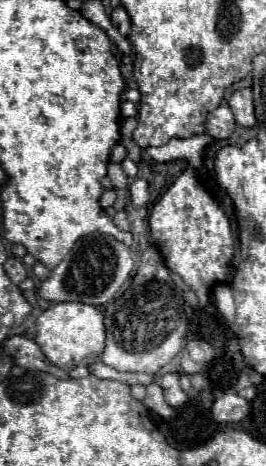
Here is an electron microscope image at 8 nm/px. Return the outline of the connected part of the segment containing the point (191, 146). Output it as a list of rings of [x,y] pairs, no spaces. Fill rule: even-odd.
[[[201,134],[201,136],[191,136],[185,140],[169,140],[165,146],[159,148],[147,148],[145,152],[149,154],[149,158],[153,158],[155,162],[171,162],[171,160],[187,160],[193,168],[197,168],[201,164],[201,154],[203,148],[211,142],[211,136]]]

